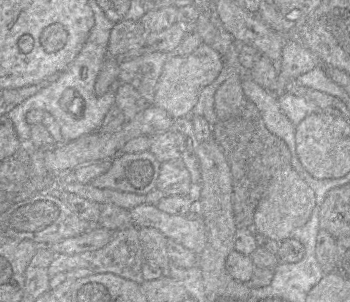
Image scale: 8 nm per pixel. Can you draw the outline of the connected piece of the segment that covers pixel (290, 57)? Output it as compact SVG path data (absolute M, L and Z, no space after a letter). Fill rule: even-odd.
M286 39L282 59L278 66L277 92L280 99L287 92L287 85L302 74L322 65L320 59L298 42Z

